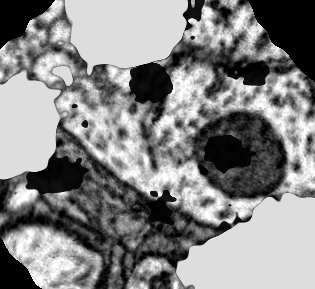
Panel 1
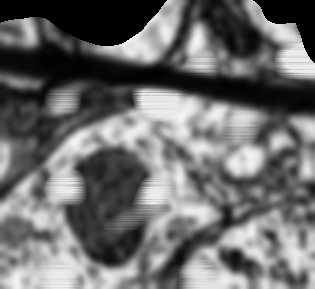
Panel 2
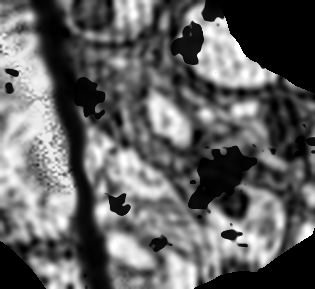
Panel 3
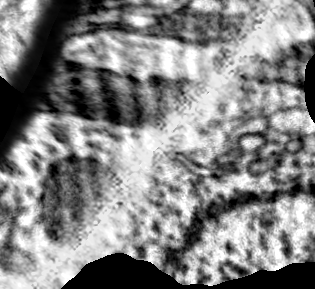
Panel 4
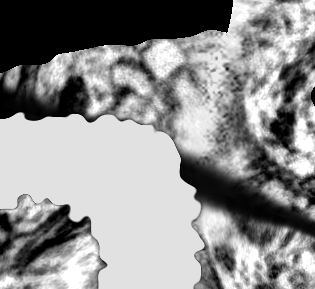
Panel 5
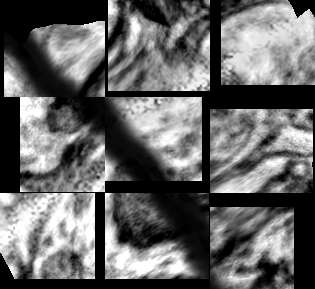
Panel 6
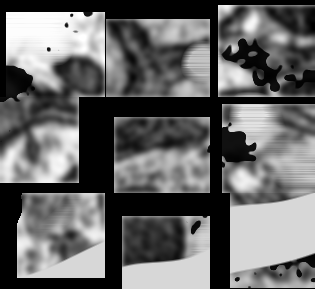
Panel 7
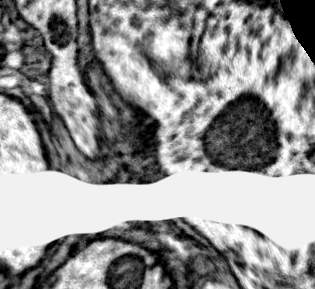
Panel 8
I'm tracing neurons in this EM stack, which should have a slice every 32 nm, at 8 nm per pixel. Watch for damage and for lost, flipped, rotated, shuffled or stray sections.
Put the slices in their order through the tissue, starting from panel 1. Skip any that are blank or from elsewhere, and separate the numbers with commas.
1, 2, 5, 6, 3, 7, 8, 4

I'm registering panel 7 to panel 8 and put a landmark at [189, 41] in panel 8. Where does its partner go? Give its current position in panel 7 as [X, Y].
[244, 193]

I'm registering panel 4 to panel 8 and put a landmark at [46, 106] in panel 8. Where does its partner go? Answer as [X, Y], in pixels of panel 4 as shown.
[103, 22]

